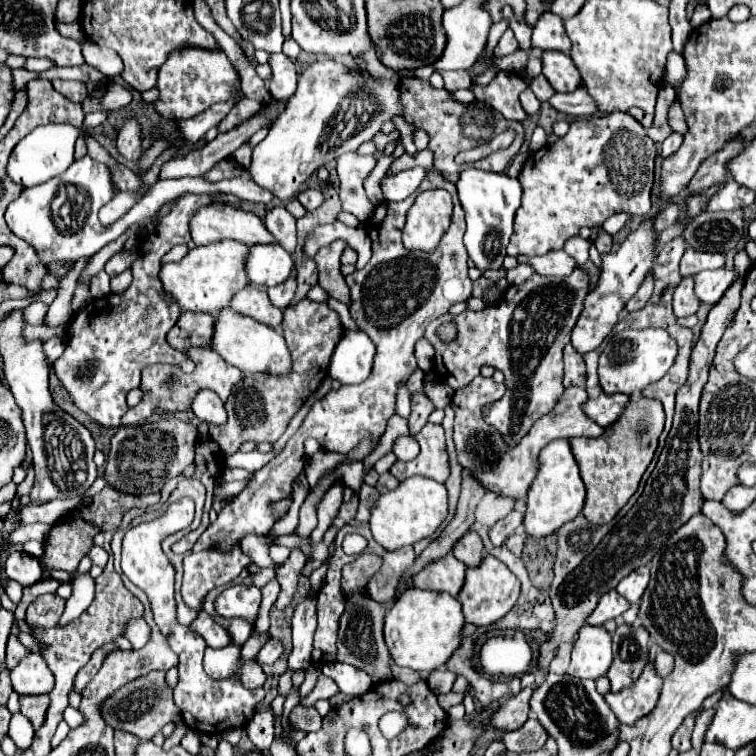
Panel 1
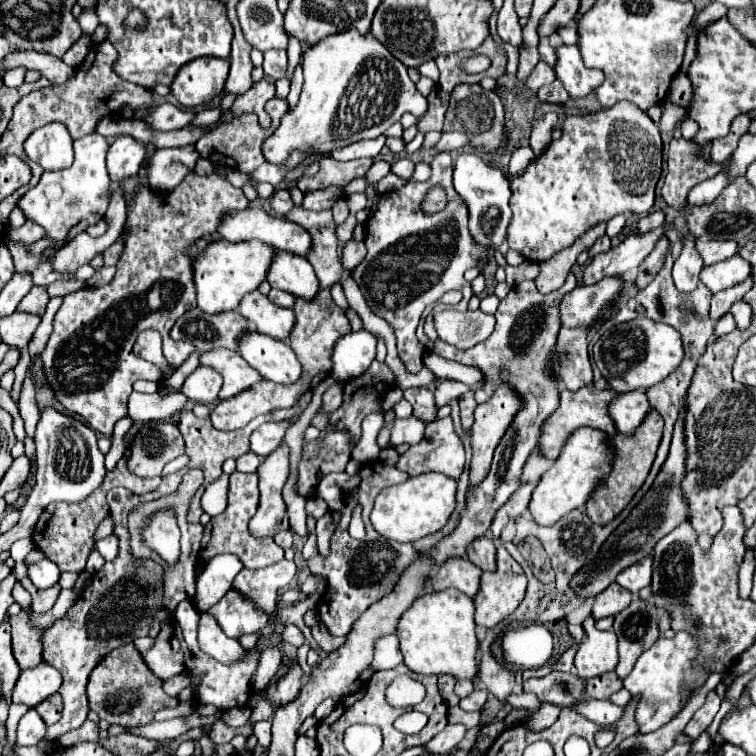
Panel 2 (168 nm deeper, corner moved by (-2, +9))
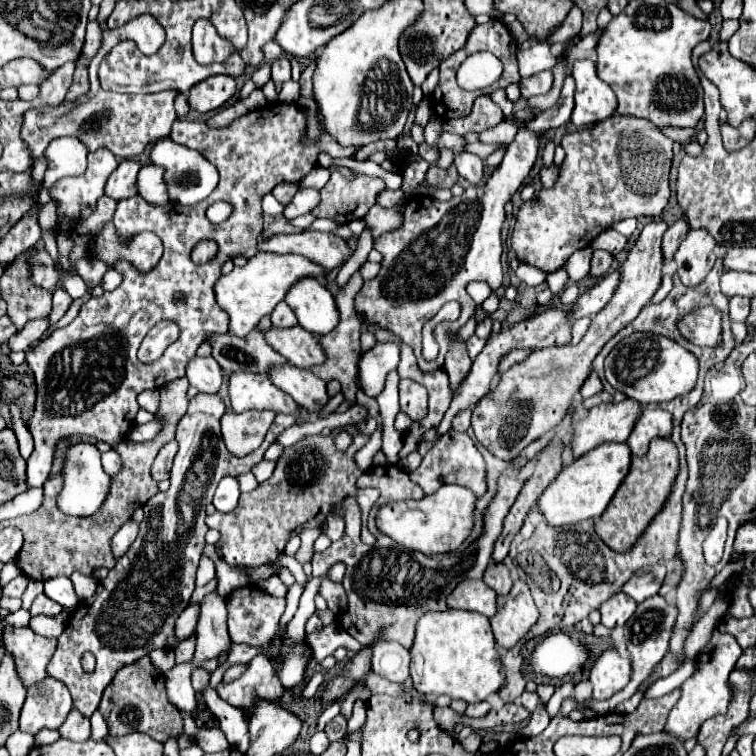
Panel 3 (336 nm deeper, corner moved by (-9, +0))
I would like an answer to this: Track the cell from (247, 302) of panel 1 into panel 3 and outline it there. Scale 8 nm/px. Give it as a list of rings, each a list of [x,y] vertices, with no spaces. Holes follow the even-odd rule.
[[[299,325],[291,329],[271,327],[265,333],[265,341],[299,369],[311,369],[327,359],[319,339],[315,335],[309,335],[309,331],[301,329]]]

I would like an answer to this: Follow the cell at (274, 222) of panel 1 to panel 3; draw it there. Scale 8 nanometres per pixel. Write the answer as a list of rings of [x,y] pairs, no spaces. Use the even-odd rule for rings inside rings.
[[[295,181],[295,183],[279,183],[273,189],[273,195],[275,195],[277,201],[281,201],[283,205],[287,205],[293,199],[293,195],[297,193],[297,189],[299,189],[299,181]]]

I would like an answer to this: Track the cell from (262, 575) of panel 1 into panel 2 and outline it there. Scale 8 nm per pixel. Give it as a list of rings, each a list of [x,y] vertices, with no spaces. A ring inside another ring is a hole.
[[[284,558],[272,566],[258,568],[258,570],[242,568],[234,578],[232,588],[250,600],[256,600],[258,608],[268,616],[272,616],[276,612],[278,590],[290,584],[294,574],[296,574],[296,564]]]

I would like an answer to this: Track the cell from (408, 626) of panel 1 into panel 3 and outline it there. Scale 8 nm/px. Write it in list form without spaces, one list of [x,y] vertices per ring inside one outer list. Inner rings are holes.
[[[427,611],[417,623],[415,643],[411,647],[413,687],[423,695],[449,695],[467,705],[485,701],[507,683],[489,619],[473,611]]]

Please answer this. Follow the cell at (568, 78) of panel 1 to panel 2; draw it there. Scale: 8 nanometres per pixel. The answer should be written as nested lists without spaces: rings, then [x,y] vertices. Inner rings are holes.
[[[558,46],[556,48],[556,78],[564,84],[572,98],[582,98],[602,84],[604,74],[596,68],[586,68],[578,46]]]

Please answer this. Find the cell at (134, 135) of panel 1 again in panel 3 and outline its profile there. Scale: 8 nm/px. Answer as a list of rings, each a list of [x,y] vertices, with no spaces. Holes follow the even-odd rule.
[[[133,159],[121,161],[119,167],[109,177],[107,185],[105,185],[105,195],[115,199],[115,201],[135,197],[137,195],[135,181],[137,181],[137,171],[139,169],[141,169],[141,165],[137,161],[133,161]]]

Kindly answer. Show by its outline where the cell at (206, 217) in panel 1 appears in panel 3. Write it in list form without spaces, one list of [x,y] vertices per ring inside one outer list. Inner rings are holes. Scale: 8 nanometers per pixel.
[[[301,231],[295,235],[275,235],[267,241],[261,241],[259,251],[299,253],[329,271],[341,267],[353,255],[353,251],[349,249],[349,245],[343,237],[339,237],[335,233],[321,233],[321,231]]]

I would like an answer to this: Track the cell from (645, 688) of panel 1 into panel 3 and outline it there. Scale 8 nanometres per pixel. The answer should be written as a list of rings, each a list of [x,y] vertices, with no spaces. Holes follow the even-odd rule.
[[[715,631],[711,641],[701,649],[699,653],[699,665],[697,671],[691,675],[691,679],[687,679],[681,685],[681,699],[677,701],[677,705],[671,709],[665,731],[673,733],[681,741],[694,737],[699,732],[699,725],[711,717],[723,715],[727,713],[727,707],[733,699],[733,689],[729,683],[729,673],[733,671],[739,655],[743,653],[743,649],[739,647],[739,643],[733,639],[733,635],[725,635]]]

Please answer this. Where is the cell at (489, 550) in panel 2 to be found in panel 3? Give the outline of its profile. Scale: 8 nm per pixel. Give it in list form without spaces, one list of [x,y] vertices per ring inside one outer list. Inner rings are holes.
[[[499,563],[499,565],[489,565],[485,575],[483,575],[483,581],[497,591],[497,595],[507,595],[511,591],[511,585],[513,585],[513,579],[509,575],[509,569]]]

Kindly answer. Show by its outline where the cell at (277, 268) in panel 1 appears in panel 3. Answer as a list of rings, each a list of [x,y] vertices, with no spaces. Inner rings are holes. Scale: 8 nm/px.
[[[301,279],[287,293],[287,305],[295,311],[299,325],[321,337],[339,323],[339,311],[331,291],[317,279]]]

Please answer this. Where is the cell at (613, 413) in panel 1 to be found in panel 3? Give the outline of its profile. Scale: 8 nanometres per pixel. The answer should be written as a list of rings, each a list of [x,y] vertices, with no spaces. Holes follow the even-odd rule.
[[[643,409],[641,417],[635,423],[633,433],[627,439],[627,445],[631,447],[633,455],[643,457],[649,449],[649,441],[655,437],[671,437],[673,431],[673,419],[663,409]]]

